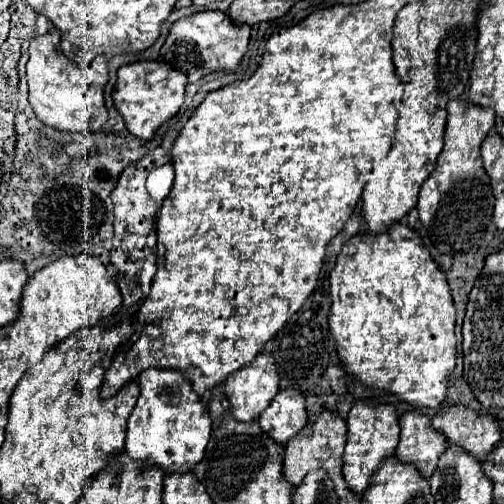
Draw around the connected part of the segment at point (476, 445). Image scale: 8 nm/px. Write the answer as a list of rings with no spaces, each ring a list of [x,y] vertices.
[[[467,407],[441,409],[431,423],[447,437],[447,445],[457,445],[479,461],[485,459],[501,441],[497,421],[489,415],[477,415]]]

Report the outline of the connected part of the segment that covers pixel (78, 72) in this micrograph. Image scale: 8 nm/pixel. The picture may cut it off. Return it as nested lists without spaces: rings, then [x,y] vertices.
[[[57,29],[31,39],[27,61],[29,103],[43,125],[67,133],[101,131],[101,127],[107,123],[107,109],[103,103],[103,87],[107,79],[107,59],[95,57],[95,61],[91,61],[85,69],[79,69],[63,55]]]

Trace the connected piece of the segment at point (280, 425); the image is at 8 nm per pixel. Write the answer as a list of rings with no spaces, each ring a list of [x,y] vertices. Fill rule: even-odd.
[[[297,389],[279,391],[263,411],[263,417],[259,417],[259,425],[275,443],[285,445],[307,425],[303,395],[299,395]]]

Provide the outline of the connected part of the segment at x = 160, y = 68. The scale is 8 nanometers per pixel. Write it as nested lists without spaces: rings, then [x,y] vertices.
[[[139,61],[123,65],[117,71],[117,85],[113,91],[115,109],[125,121],[125,127],[131,135],[139,139],[153,139],[157,129],[175,117],[183,105],[187,77],[183,73],[177,73],[163,61]]]

